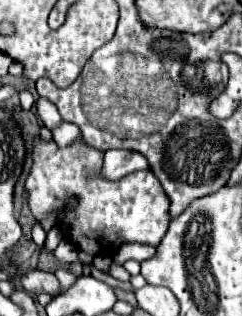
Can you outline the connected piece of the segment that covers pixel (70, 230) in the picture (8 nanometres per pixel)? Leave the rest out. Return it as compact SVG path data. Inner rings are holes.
M39 139L32 151L33 168L27 176L25 190L29 194L29 206L37 220L41 220L49 212L59 214L59 226L63 228L63 234L69 242L75 246L79 244L81 250L93 254L93 256L113 256L115 250L123 242L141 242L157 246L167 232L169 218L167 218L167 196L163 194L163 188L159 186L159 180L151 174L151 170L141 170L137 174L129 174L127 178L121 178L119 182L103 182L101 178L87 178L87 174L95 174L103 162L103 152L91 150L89 146L83 146L83 140L79 140L73 146L59 148L55 142L46 142ZM77 196L79 206L69 208L67 198Z

